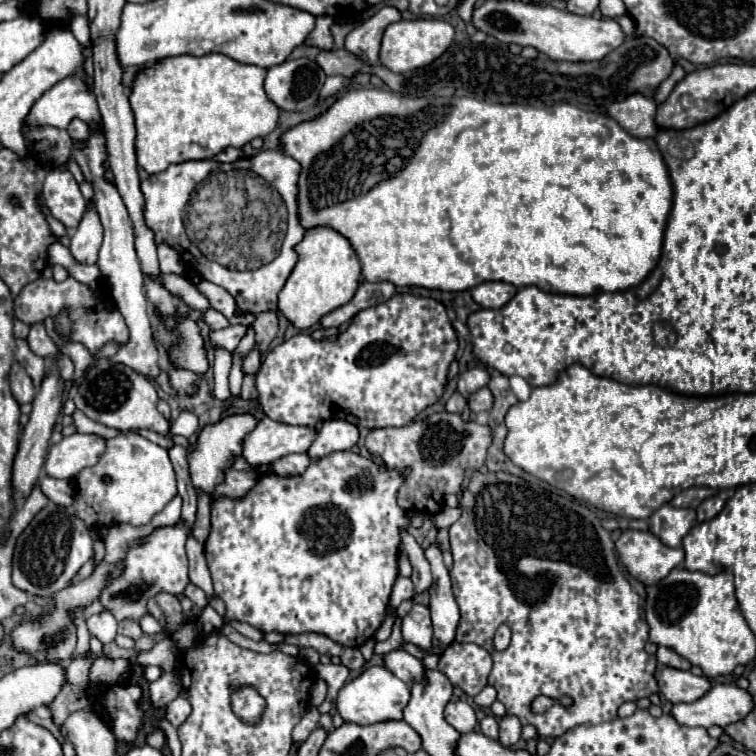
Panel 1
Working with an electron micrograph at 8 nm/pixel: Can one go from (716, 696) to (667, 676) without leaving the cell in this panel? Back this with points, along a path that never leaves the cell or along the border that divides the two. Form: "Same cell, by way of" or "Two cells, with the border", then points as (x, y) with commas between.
Two cells, with the border (673, 705), (678, 705), (679, 703), (693, 703), (693, 701), (701, 699), (701, 697), (705, 695), (707, 691), (709, 691), (712, 685)

